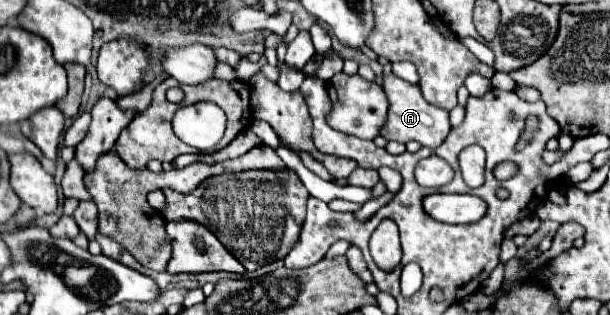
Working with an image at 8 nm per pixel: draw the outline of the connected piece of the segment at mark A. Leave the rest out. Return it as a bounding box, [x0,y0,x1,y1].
[381,75,451,147]

